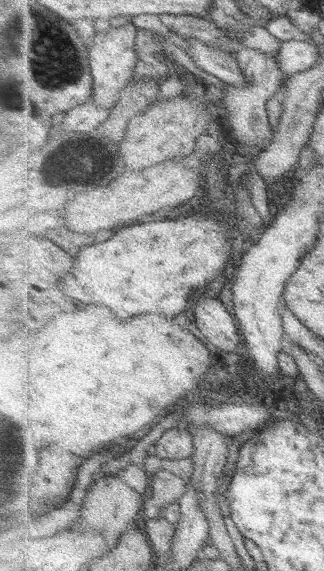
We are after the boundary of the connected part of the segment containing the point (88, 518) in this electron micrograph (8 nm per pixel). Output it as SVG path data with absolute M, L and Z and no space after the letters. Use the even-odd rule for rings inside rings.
M119 474L100 475L86 498L80 527L96 527L100 533L106 533L110 547L116 547L127 531L136 527L135 520L144 514L147 500Z

